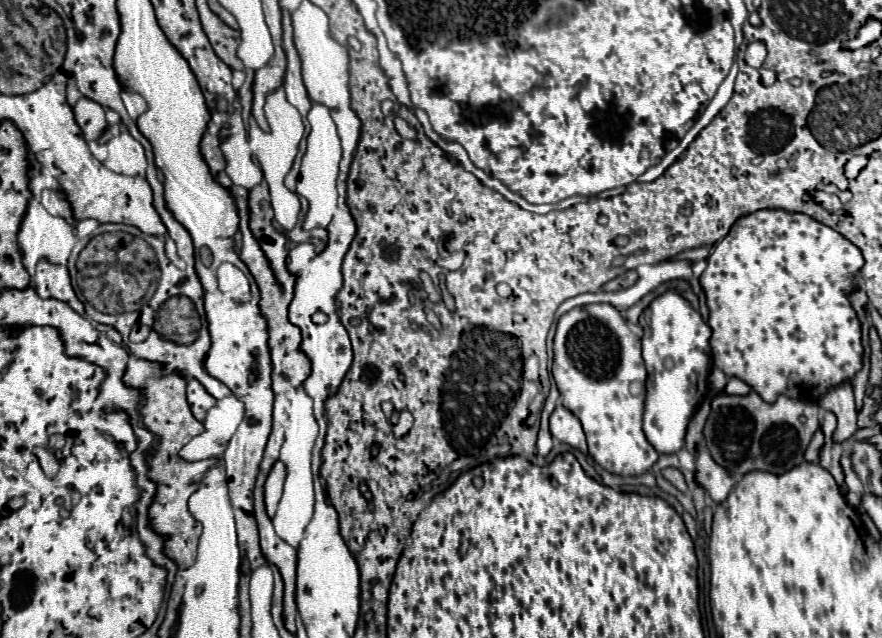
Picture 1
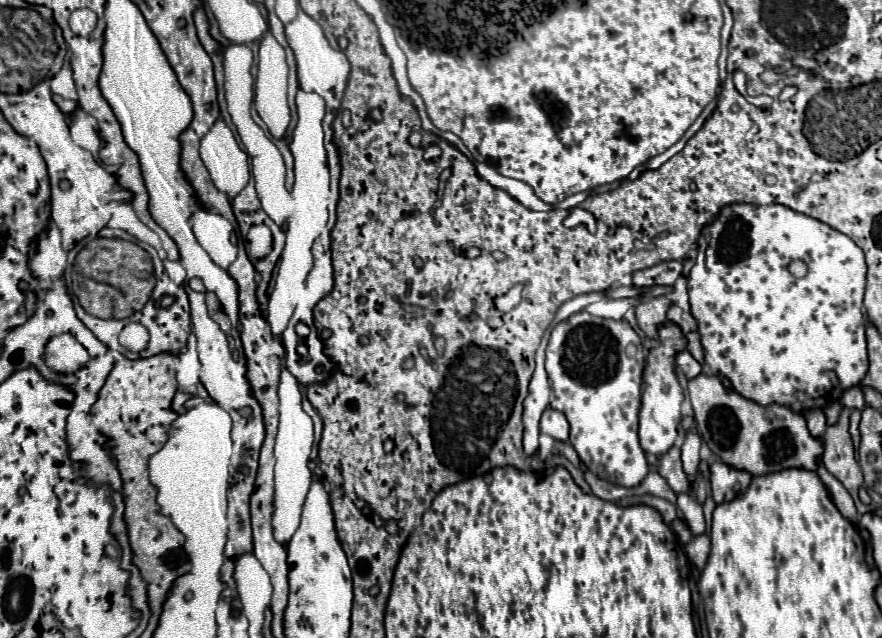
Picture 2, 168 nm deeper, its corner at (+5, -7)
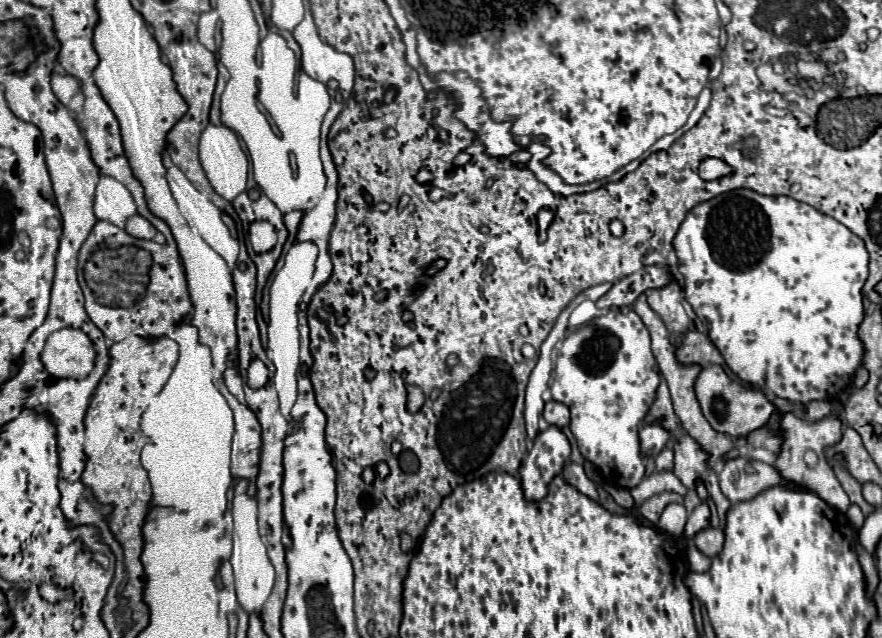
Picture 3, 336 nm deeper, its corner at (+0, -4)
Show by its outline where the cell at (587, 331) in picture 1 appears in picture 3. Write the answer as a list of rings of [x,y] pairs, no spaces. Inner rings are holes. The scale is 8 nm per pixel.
[[[610,309],[606,315],[600,315],[586,325],[578,327],[560,343],[550,391],[554,401],[564,403],[570,409],[570,429],[576,437],[578,449],[584,459],[592,461],[602,477],[614,485],[632,489],[644,477],[644,461],[640,455],[640,441],[638,441],[638,425],[648,413],[650,405],[656,399],[656,389],[660,385],[660,373],[654,369],[656,359],[650,349],[650,335],[642,323],[642,319],[630,309]]]

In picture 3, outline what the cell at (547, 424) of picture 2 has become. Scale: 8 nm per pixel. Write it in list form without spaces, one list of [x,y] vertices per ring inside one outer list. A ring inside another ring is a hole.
[[[548,401],[544,405],[544,419],[550,423],[550,425],[556,425],[556,427],[566,427],[570,423],[570,411],[564,403],[558,403],[558,401]]]

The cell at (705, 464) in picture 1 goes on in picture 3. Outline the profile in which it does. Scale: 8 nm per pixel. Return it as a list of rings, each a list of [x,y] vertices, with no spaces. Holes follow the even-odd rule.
[[[746,457],[726,461],[718,477],[722,493],[732,503],[752,499],[754,495],[758,495],[758,491],[774,487],[774,483],[790,483],[788,479],[782,479],[782,475],[778,475],[778,471],[774,471],[772,465],[754,459],[748,461]]]

